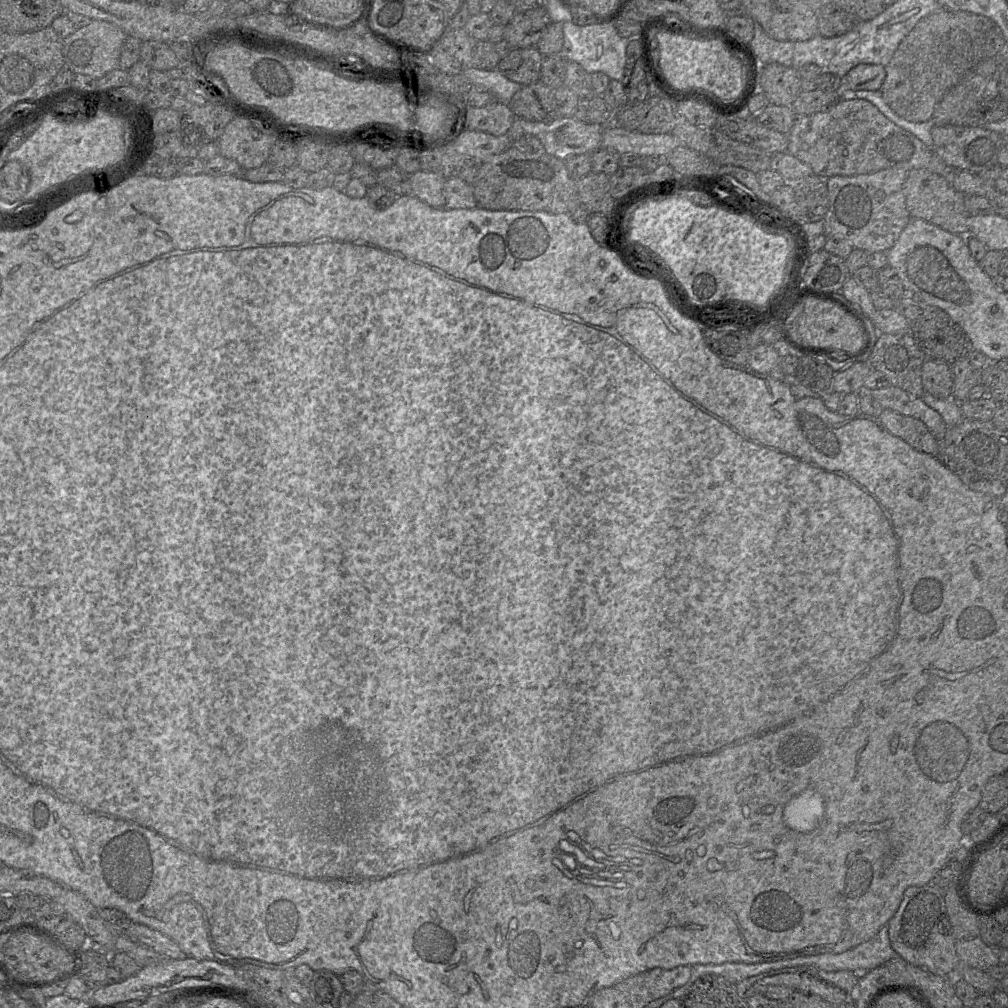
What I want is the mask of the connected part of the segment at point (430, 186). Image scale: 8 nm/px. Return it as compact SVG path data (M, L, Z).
M419 169L406 175L406 193L411 194L433 207L445 207L445 178L439 171Z

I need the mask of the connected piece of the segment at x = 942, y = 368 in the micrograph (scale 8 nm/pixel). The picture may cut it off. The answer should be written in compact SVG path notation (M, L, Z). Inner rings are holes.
M925 360L922 366L924 392L936 398L953 398L953 372L951 364L935 360Z

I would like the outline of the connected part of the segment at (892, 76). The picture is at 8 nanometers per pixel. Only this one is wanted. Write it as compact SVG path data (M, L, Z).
M940 9L921 18L901 41L891 60L885 66L886 76L880 88L889 107L900 117L911 122L932 119L936 104L973 66L984 59L1002 53L1006 47L998 25L991 19L967 11Z

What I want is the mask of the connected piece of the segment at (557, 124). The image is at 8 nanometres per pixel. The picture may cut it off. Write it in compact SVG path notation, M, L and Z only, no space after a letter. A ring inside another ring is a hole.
M555 116L550 120L539 122L515 117L506 139L508 142L517 140L524 135L537 137L547 154L565 160L580 154L592 154L601 147L601 139L606 125L587 124L574 116Z

